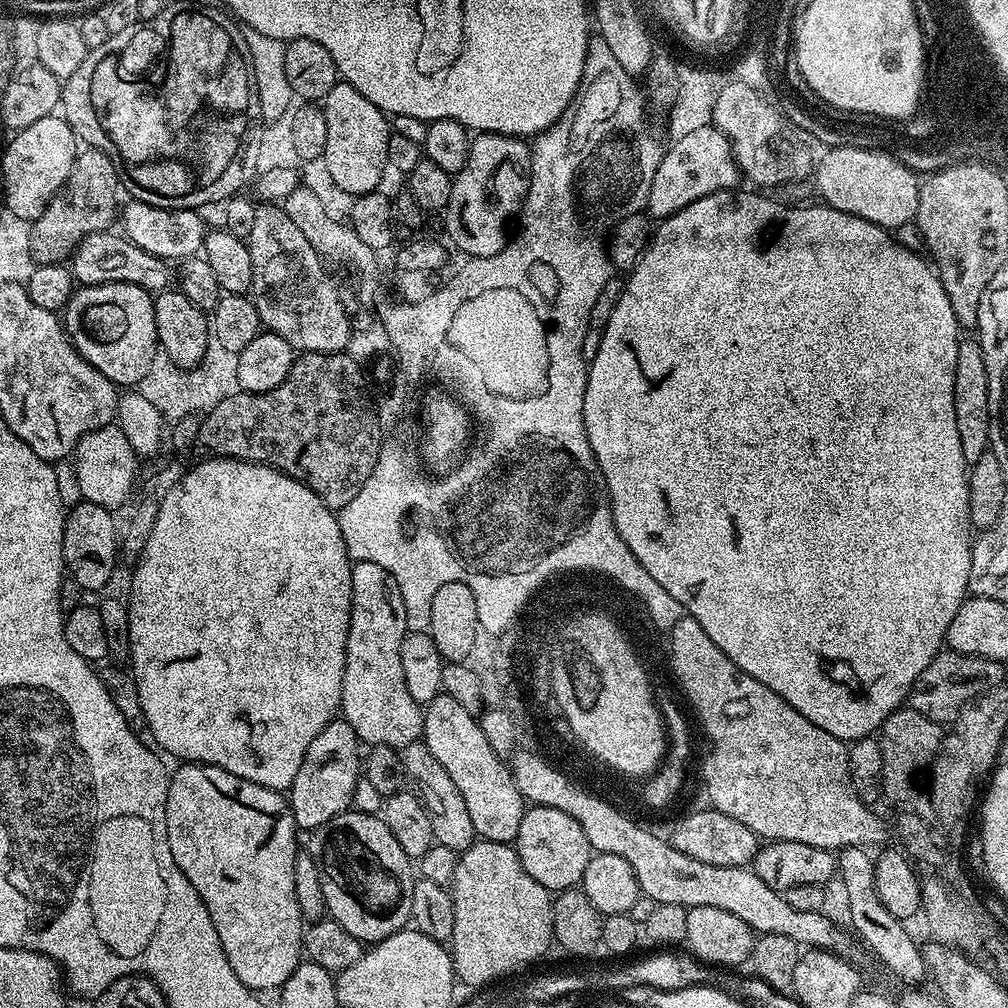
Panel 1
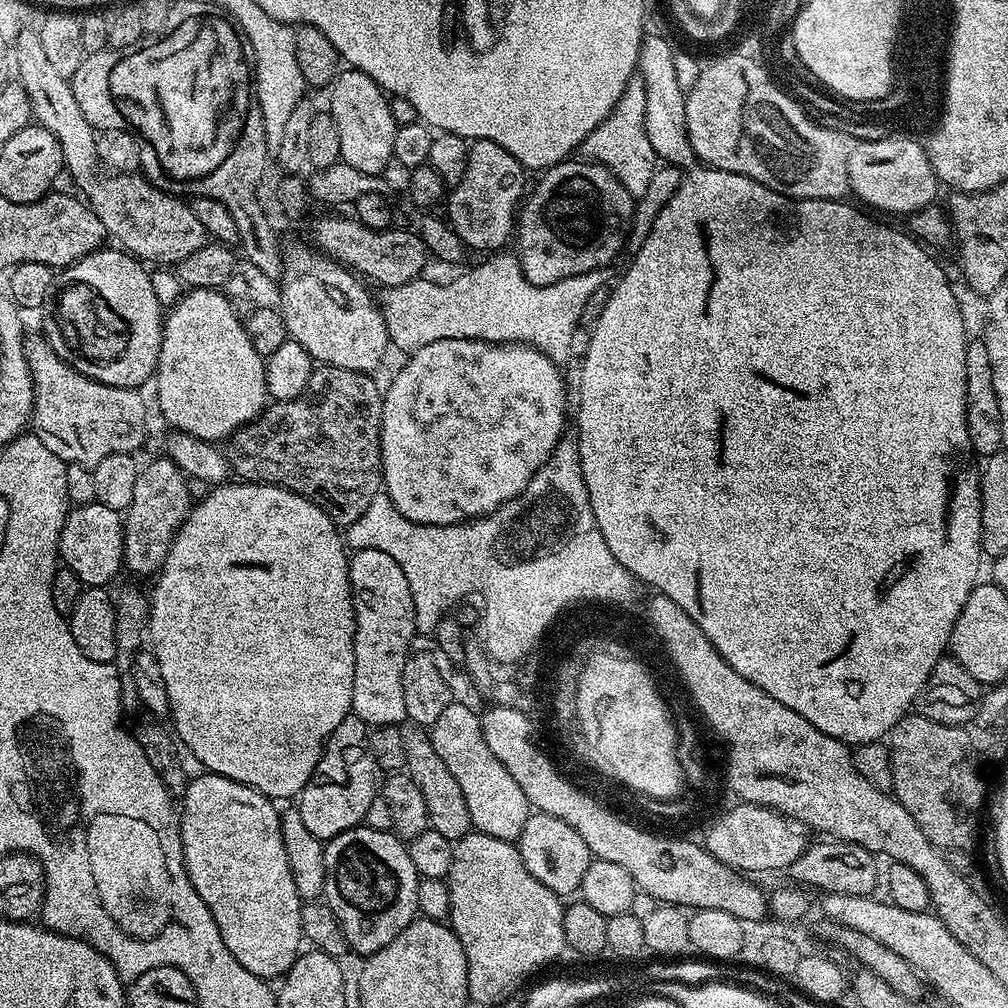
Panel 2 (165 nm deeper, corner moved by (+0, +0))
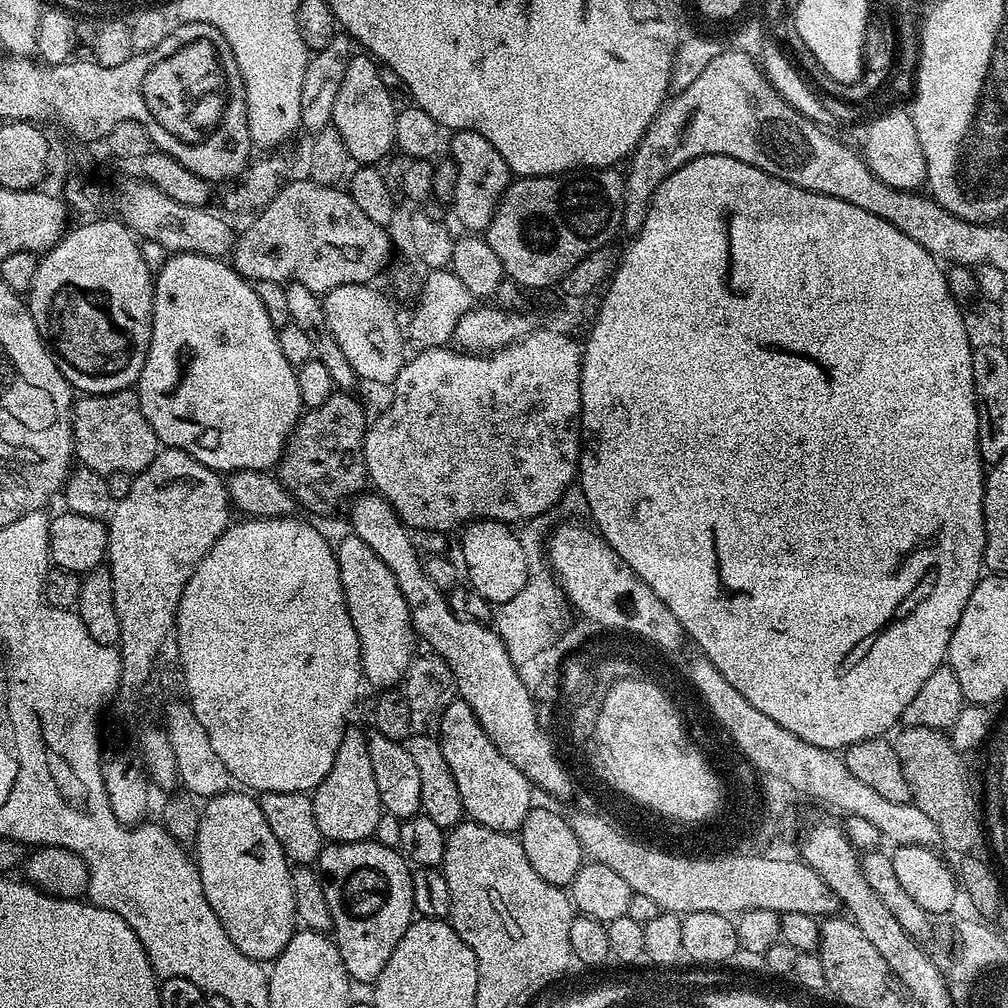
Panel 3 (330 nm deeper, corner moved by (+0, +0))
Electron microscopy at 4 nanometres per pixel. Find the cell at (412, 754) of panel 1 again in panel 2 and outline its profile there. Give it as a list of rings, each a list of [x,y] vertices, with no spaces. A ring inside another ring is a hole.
[[[416,730],[413,736],[406,739],[406,762],[404,763],[406,774],[422,790],[422,798],[426,802],[428,811],[428,827],[438,830],[442,838],[450,841],[461,840],[467,832],[473,831],[470,822],[470,810],[466,807],[466,797],[462,794],[454,774],[450,774],[450,766],[442,762],[438,750],[434,750],[434,742],[431,735],[424,730]]]

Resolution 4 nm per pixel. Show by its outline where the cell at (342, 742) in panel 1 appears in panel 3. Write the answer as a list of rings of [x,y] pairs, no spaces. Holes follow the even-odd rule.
[[[345,727],[342,742],[338,742],[338,754],[334,754],[334,764],[330,766],[330,774],[326,774],[326,778],[322,778],[322,782],[314,789],[312,796],[314,822],[318,822],[318,830],[324,835],[325,841],[338,844],[373,839],[378,826],[378,818],[382,815],[378,786],[374,783],[374,766],[370,766],[368,736],[352,727]]]

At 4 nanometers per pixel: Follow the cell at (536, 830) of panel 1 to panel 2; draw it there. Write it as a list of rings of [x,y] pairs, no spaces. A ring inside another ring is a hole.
[[[533,811],[529,815],[526,826],[522,826],[518,847],[526,870],[530,870],[530,874],[534,874],[542,886],[561,898],[567,898],[571,892],[579,893],[582,877],[594,859],[586,842],[582,842],[581,836],[571,826],[566,826],[562,818],[554,818],[545,812]]]

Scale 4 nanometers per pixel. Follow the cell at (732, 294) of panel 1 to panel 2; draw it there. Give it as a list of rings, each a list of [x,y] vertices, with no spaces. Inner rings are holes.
[[[708,168],[704,174],[697,174],[694,182],[686,186],[680,184],[674,198],[662,206],[646,242],[635,249],[633,256],[636,257],[632,265],[625,270],[616,288],[611,289],[602,316],[590,328],[592,337],[584,352],[584,365],[580,368],[580,409],[576,412],[574,429],[580,445],[582,478],[590,494],[590,510],[594,510],[598,530],[602,530],[602,538],[606,538],[610,554],[614,554],[614,558],[618,558],[618,562],[622,562],[622,566],[626,566],[626,570],[630,570],[641,585],[649,584],[659,595],[670,598],[670,602],[678,602],[678,606],[682,606],[682,610],[694,618],[698,630],[710,638],[718,654],[722,654],[722,658],[726,658],[726,662],[734,666],[742,678],[766,690],[770,698],[778,698],[782,706],[790,706],[790,710],[802,714],[802,718],[818,726],[822,734],[830,734],[830,738],[841,740],[849,746],[876,742],[878,734],[886,734],[903,716],[909,715],[916,695],[924,689],[926,678],[930,678],[932,667],[949,651],[954,622],[958,622],[958,614],[962,614],[966,598],[970,598],[981,579],[982,561],[980,474],[966,426],[966,346],[970,336],[964,333],[964,316],[960,313],[956,292],[943,266],[932,257],[935,255],[925,245],[907,231],[887,228],[863,216],[859,212],[861,209],[856,208],[839,200],[793,200],[790,196],[783,196],[762,186],[762,182],[754,182],[754,178],[717,168]]]

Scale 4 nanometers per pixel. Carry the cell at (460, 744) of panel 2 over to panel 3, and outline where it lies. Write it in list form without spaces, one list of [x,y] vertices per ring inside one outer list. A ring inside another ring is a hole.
[[[457,698],[450,702],[450,706],[446,706],[438,739],[442,754],[450,766],[450,774],[454,774],[465,817],[471,823],[481,824],[495,832],[519,833],[526,814],[534,807],[532,784],[526,774],[522,774],[522,770],[512,765],[498,751],[498,746],[490,742],[486,730],[482,730],[478,716],[464,700]]]

